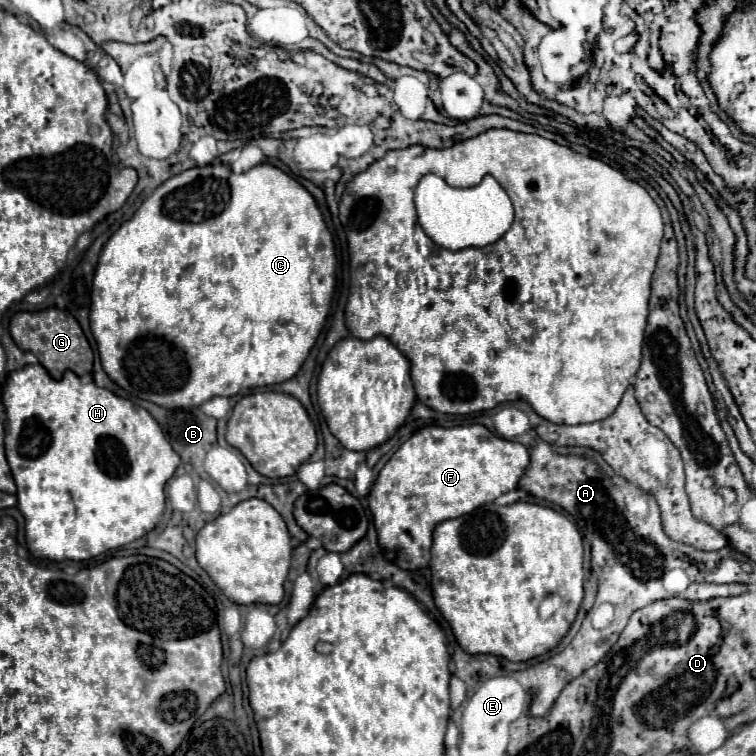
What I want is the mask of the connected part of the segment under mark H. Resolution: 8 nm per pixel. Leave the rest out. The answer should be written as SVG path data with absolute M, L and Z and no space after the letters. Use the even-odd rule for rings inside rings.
M26 365L18 371L8 373L6 383L2 385L2 403L6 409L6 459L10 463L12 469L12 477L16 481L18 487L18 509L26 519L26 545L30 549L30 553L34 557L42 557L42 559L52 559L52 561L84 561L84 559L92 559L98 557L100 553L106 553L110 549L118 549L142 535L146 535L148 531L152 531L160 519L160 515L164 513L164 485L166 481L174 475L176 467L180 465L180 457L174 453L174 449L170 447L170 443L166 441L160 425L152 419L152 415L134 405L128 399L116 397L112 391L98 387L96 383L82 383L78 375L74 375L72 371L66 371L64 377L60 381L52 379L50 373L40 365Z

